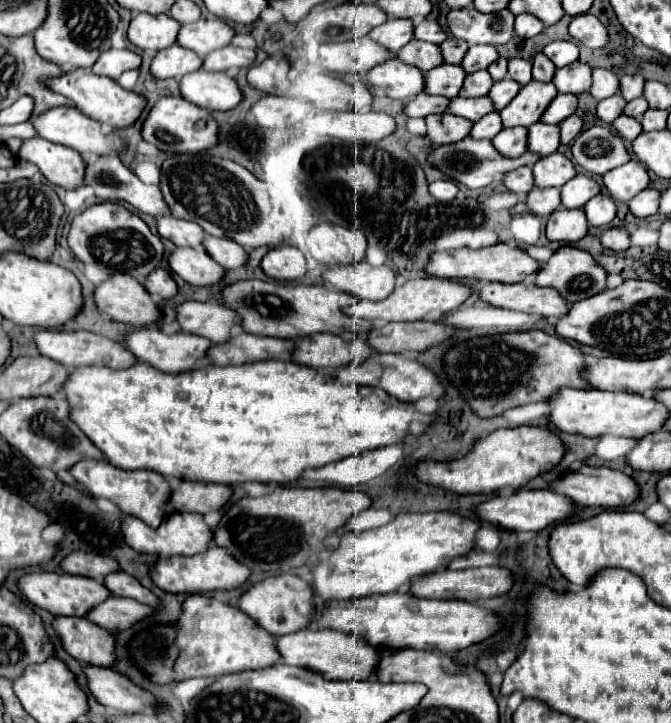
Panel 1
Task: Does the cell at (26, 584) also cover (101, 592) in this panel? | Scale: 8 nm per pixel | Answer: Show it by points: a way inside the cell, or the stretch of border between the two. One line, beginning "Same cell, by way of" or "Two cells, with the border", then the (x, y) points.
Same cell, by way of (28, 585), (71, 593), (87, 595)

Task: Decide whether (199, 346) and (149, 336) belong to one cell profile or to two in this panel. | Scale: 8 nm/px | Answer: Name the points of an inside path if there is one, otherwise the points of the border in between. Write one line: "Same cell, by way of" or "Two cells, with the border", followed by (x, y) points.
Same cell, by way of (200, 344)

